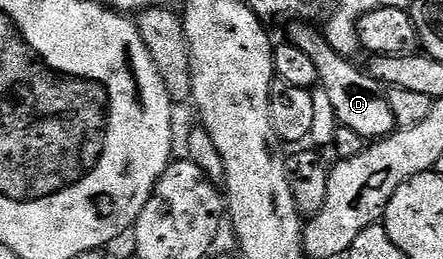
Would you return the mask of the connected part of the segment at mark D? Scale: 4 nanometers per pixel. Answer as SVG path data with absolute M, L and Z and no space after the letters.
M294 20L289 23L285 37L296 48L301 48L306 55L316 64L318 73L318 86L328 96L328 101L332 104L332 112L336 112L336 120L339 126L352 128L352 132L357 132L361 138L367 140L377 140L387 138L394 133L394 117L392 108L388 108L386 90L370 77L365 69L362 70L349 58L340 56L328 44L325 33L314 26L305 26L305 21Z

